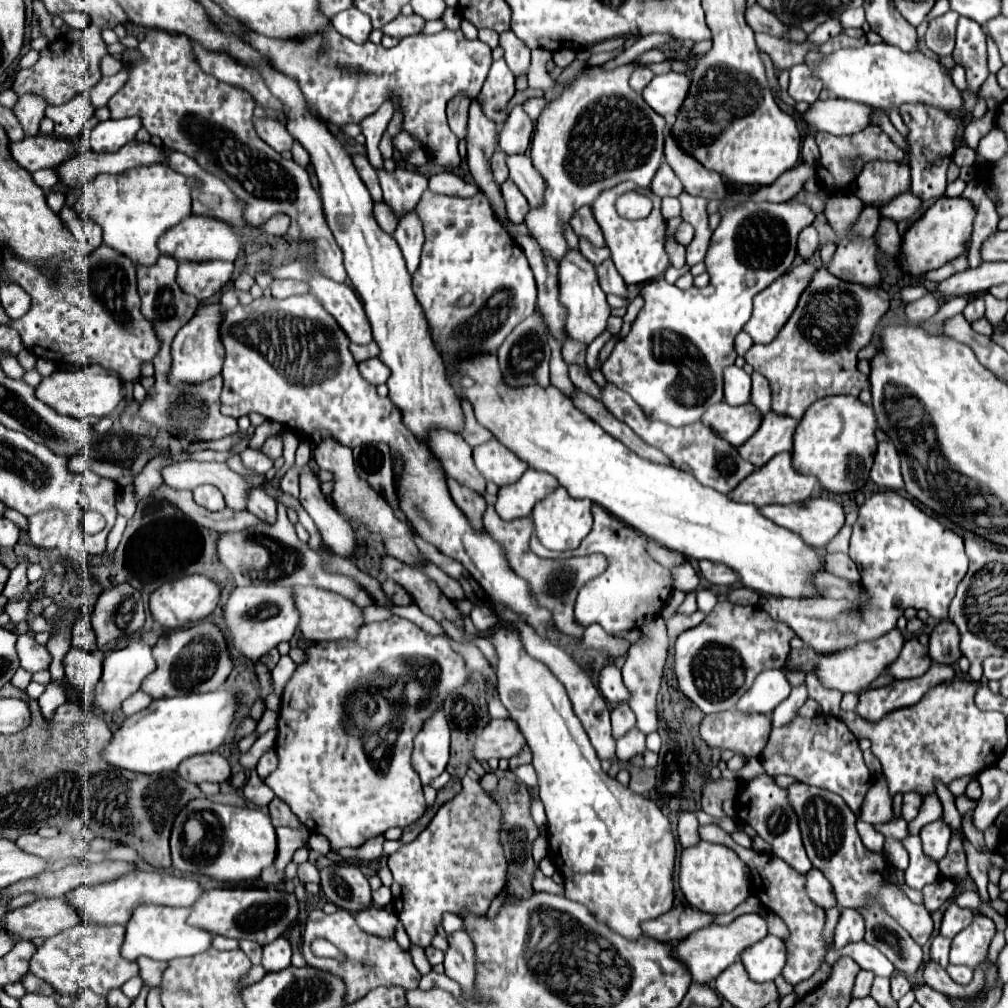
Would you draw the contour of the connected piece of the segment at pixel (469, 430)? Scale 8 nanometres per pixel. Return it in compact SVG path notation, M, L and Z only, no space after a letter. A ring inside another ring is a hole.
M462 401L462 409L464 409L464 415L466 415L466 425L464 425L464 431L462 431L462 437L468 445L480 445L488 439L492 439L492 433L488 433L482 425L478 425L478 421L474 419L474 413L470 409L470 403L464 403Z

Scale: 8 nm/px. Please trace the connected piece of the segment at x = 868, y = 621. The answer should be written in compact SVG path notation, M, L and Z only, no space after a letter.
M884 491L872 495L862 507L858 521L854 523L854 533L850 539L850 557L860 569L860 585L868 595L864 607L856 607L848 599L824 599L824 597L762 597L760 607L770 613L776 621L786 621L804 645L812 647L820 655L836 653L846 647L854 647L862 641L872 641L882 637L886 631L896 627L898 617L902 617L906 607L926 609L936 619L948 617L950 601L954 599L956 587L966 575L968 557L964 553L964 541L950 529L942 527L936 519L922 513L910 499L898 495L896 491Z

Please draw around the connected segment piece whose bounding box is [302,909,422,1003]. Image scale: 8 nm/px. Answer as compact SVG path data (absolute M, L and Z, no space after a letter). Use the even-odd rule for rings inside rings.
M316 909L308 915L306 927L304 927L304 935L302 935L302 955L308 961L308 965L318 967L318 969L328 969L330 973L338 973L340 977L344 977L346 981L346 1003L354 1003L358 999L362 999L368 991L376 989L376 987L390 987L390 985L400 985L404 989L416 989L418 981L420 981L420 973L412 963L412 957L406 949L402 949L394 937L378 937L378 935L368 935L362 929L358 929L354 917L344 911L338 909L334 915L326 915L322 909ZM314 939L328 939L332 945L336 945L344 955L346 961L338 961L338 959L328 959L328 957L316 957L310 949L310 943Z

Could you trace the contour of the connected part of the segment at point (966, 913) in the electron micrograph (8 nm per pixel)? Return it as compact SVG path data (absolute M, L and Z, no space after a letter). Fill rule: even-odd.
M952 903L946 913L944 913L944 919L942 919L942 927L940 927L940 933L946 935L946 937L954 937L958 935L962 929L966 929L974 919L974 911L972 909L966 909L966 907L958 907L956 903Z

